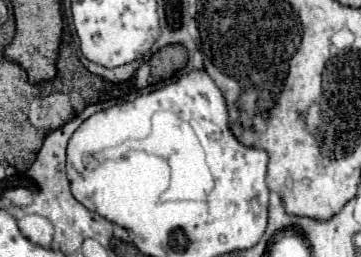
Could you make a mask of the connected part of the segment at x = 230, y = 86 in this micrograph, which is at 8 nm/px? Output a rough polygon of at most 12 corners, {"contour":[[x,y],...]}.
{"contour":[[213,63],[207,73],[221,89],[227,105],[239,105],[239,83],[221,73]]}

